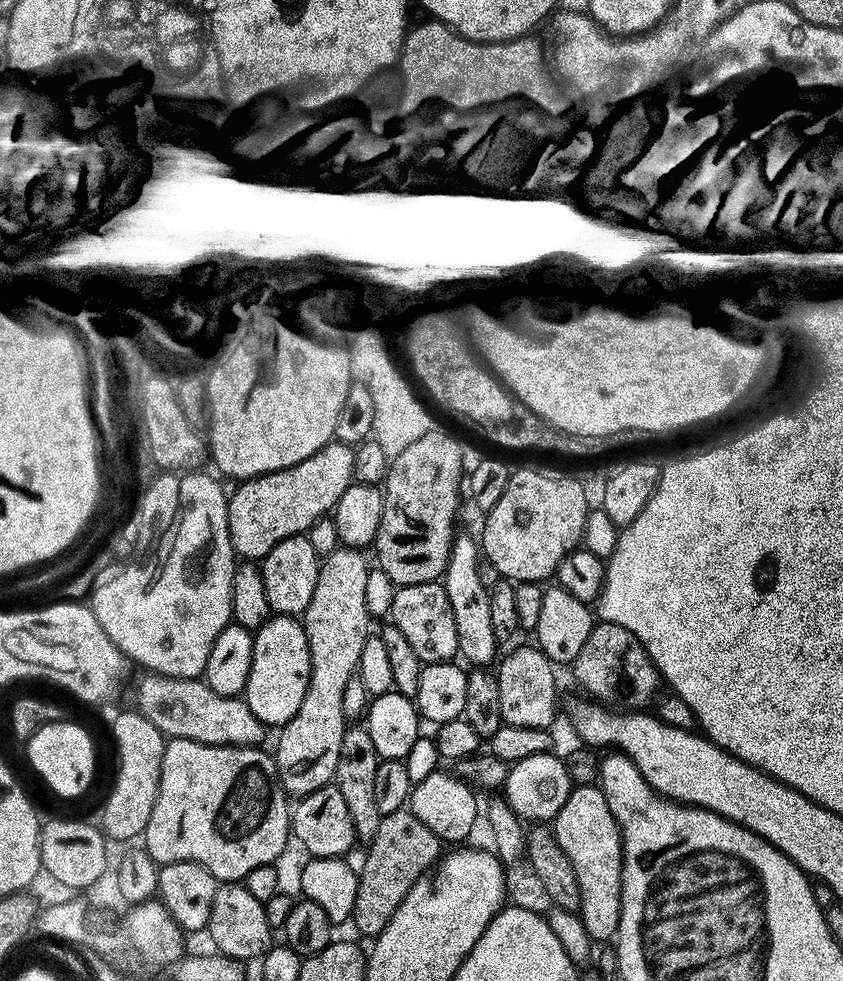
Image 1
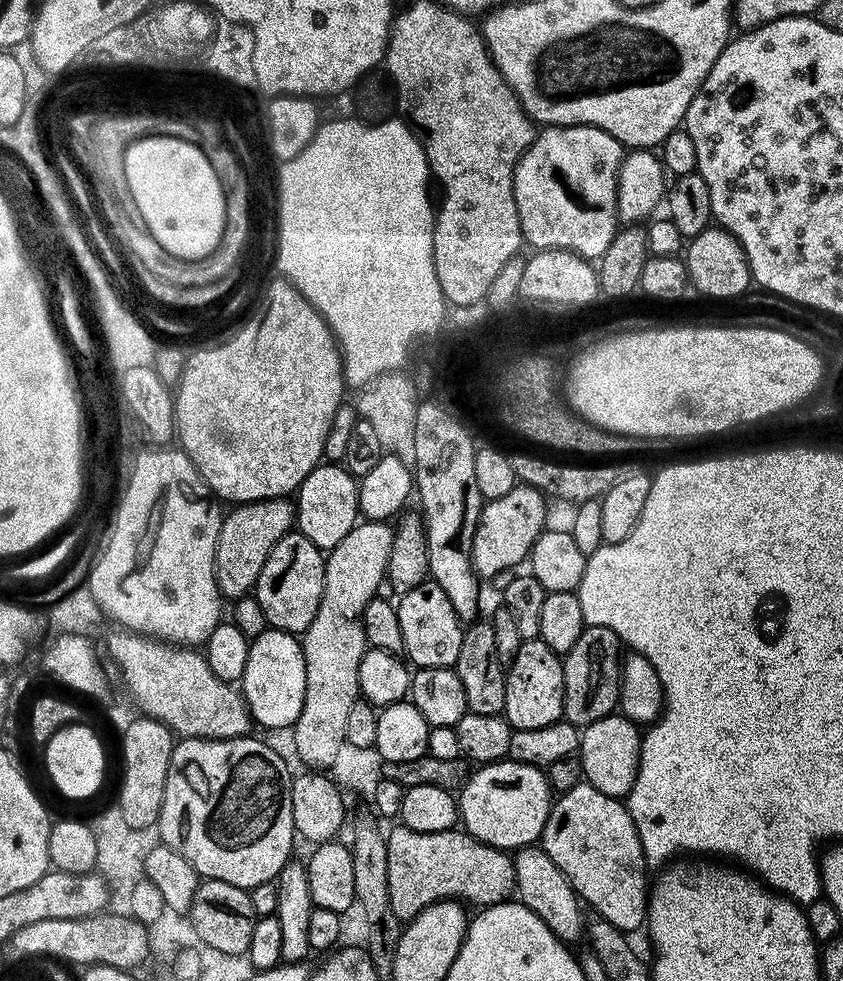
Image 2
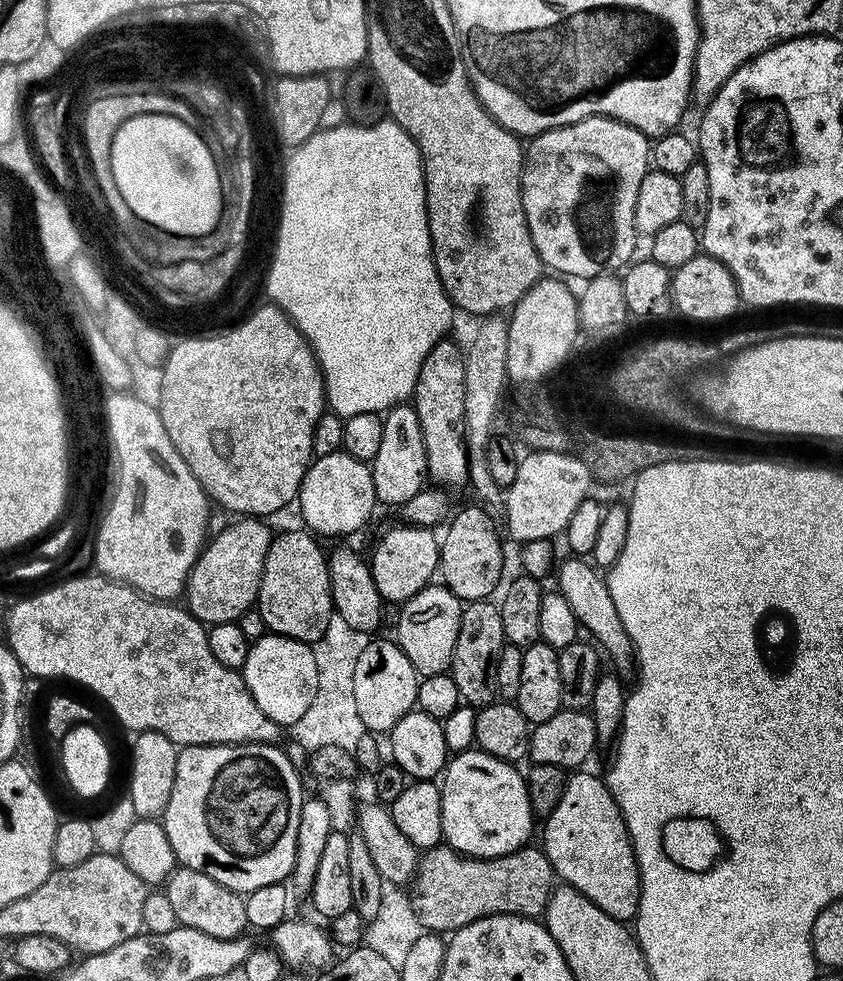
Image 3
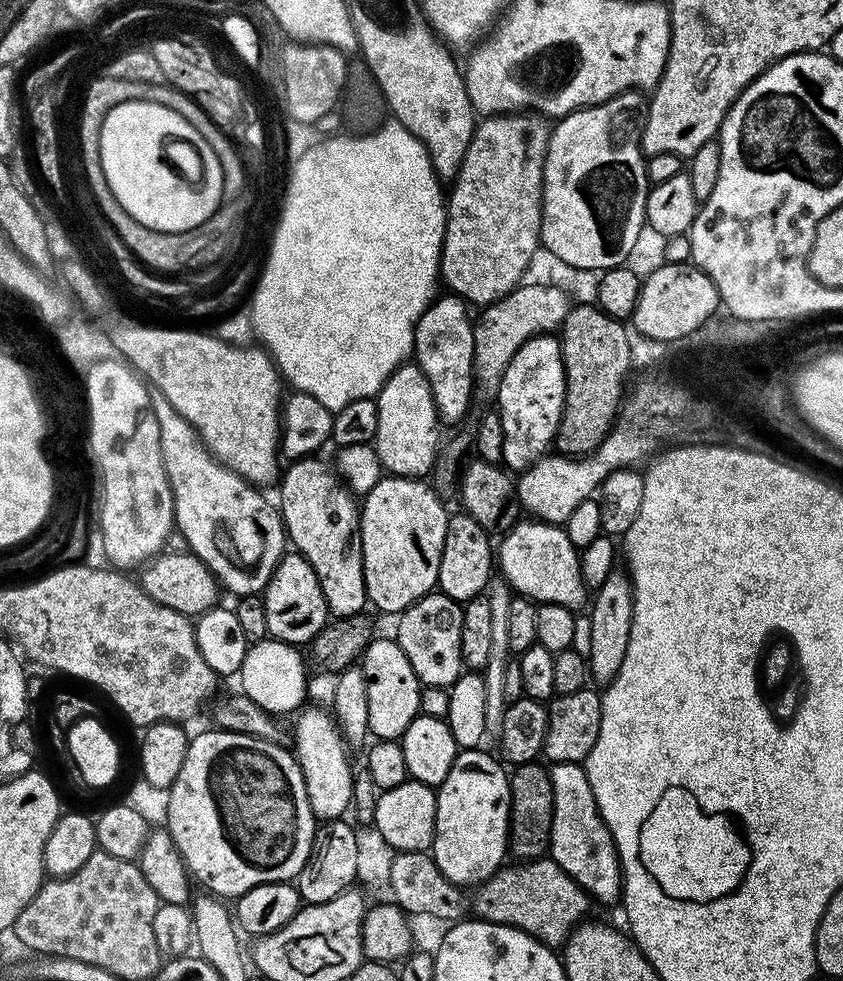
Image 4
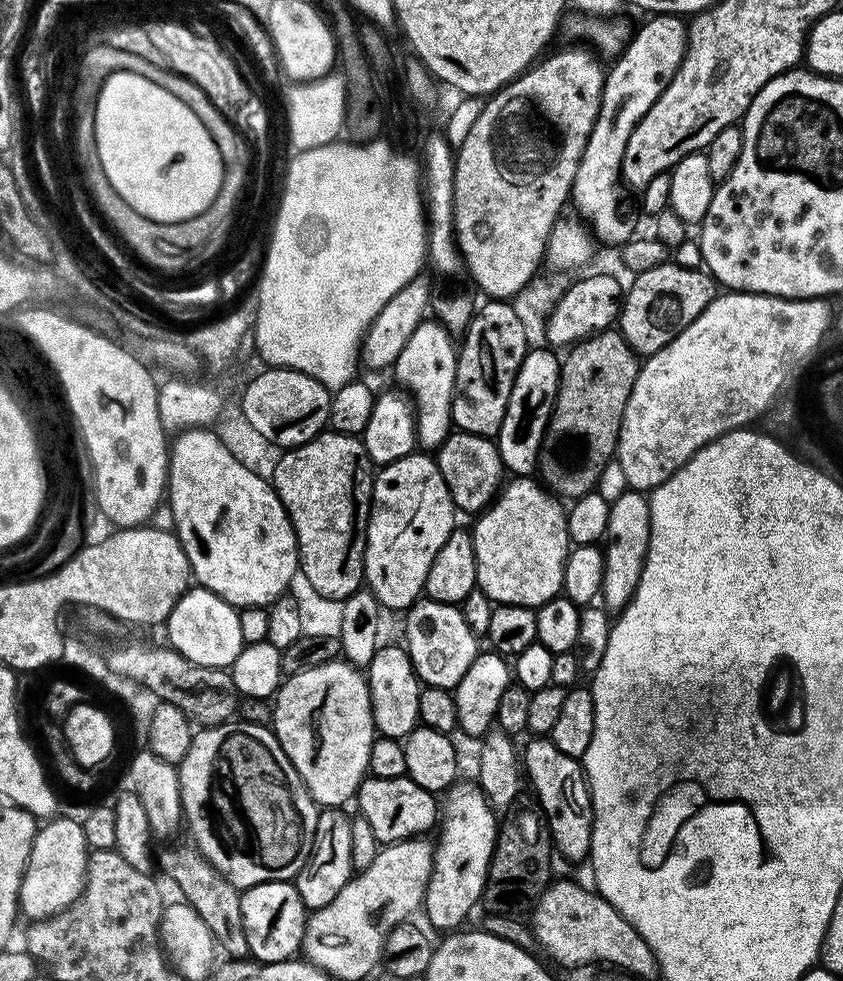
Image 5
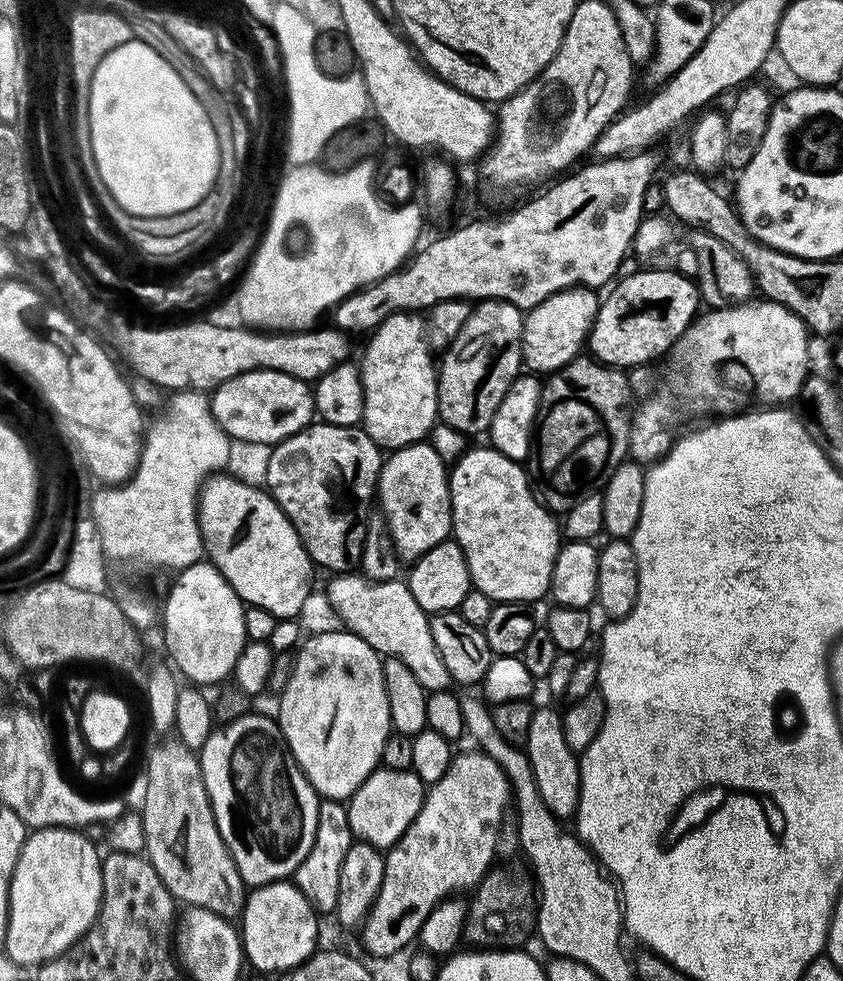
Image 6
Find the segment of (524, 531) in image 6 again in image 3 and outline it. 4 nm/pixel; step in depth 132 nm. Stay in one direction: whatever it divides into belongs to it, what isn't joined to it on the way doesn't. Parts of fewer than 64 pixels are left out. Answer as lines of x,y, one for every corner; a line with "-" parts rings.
568,559
572,560
564,560
560,564
555,587
564,595
566,602
570,602
570,610
574,610
574,618
578,618
580,627
585,633
589,632
593,636
589,637
599,645
603,655
613,656
616,659
615,671
620,674
628,671
631,673
634,668
632,639
622,626
622,618
618,618
618,606
614,606
614,598
610,598
607,579
587,559

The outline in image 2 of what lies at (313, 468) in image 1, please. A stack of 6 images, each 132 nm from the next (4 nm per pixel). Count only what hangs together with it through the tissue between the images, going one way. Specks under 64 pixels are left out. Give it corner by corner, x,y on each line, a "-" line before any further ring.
291,499
259,500
253,504
241,504
220,522
216,547
216,581
225,601
235,602
255,589
256,580
262,574
267,556
274,550
280,538
294,528
294,504

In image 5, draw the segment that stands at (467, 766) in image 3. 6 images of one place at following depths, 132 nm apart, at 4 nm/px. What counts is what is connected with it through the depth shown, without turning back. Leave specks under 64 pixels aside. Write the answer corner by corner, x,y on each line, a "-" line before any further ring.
461,779
447,789
442,796
442,815
438,820
438,833
440,841
435,841
432,854
432,877
428,879
428,885
424,891
422,912
428,915
428,920
436,928
448,928
444,930
456,930
460,924
472,912
472,907
481,903
482,897
489,887
488,871
496,845
496,833
498,831
497,813
494,811
487,794
479,783

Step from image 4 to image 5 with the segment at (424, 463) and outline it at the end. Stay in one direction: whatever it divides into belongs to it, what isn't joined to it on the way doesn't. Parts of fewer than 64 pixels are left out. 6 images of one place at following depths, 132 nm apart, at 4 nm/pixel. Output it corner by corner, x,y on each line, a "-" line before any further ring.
425,318
398,354
394,365
396,380
410,397
415,411
415,443
424,450
436,450
453,431
452,399
458,344
451,332
435,318

